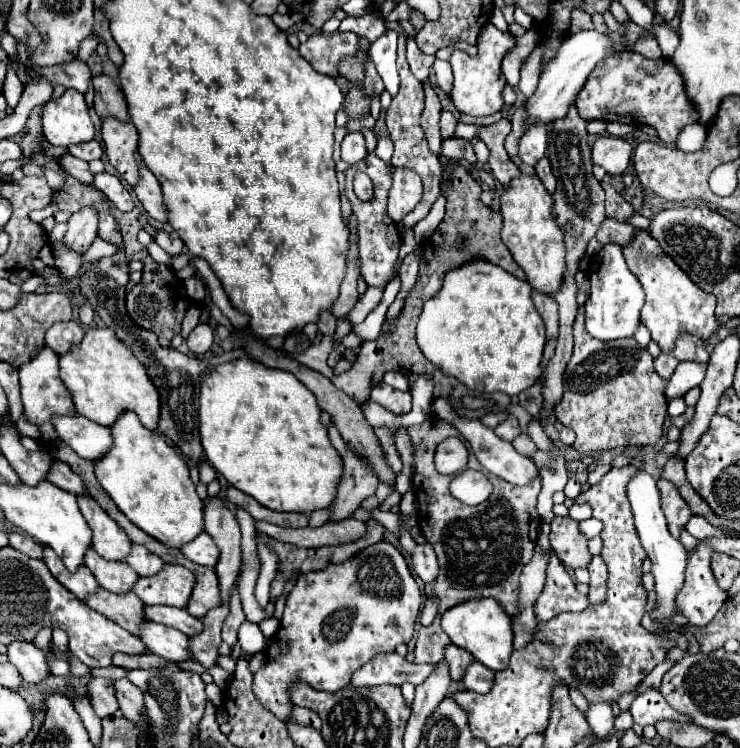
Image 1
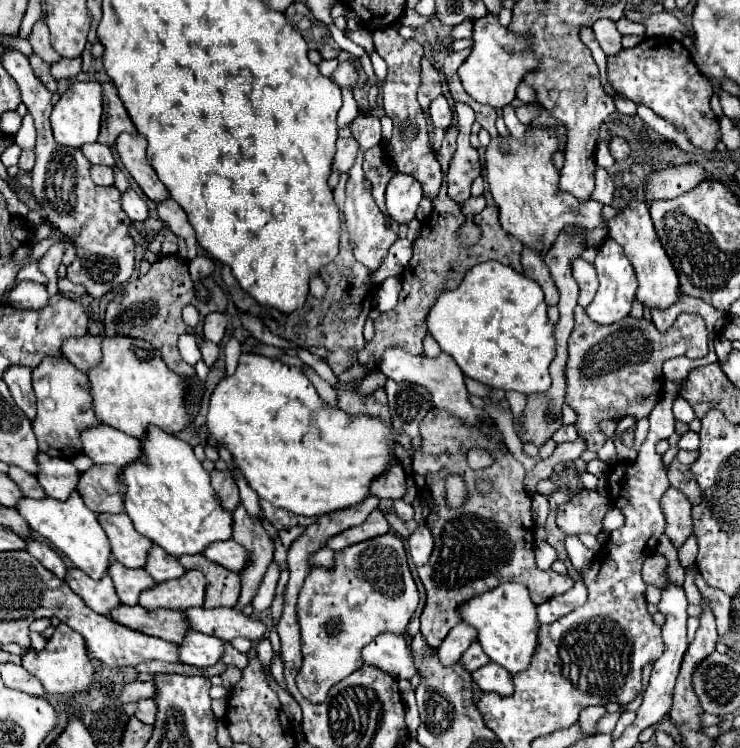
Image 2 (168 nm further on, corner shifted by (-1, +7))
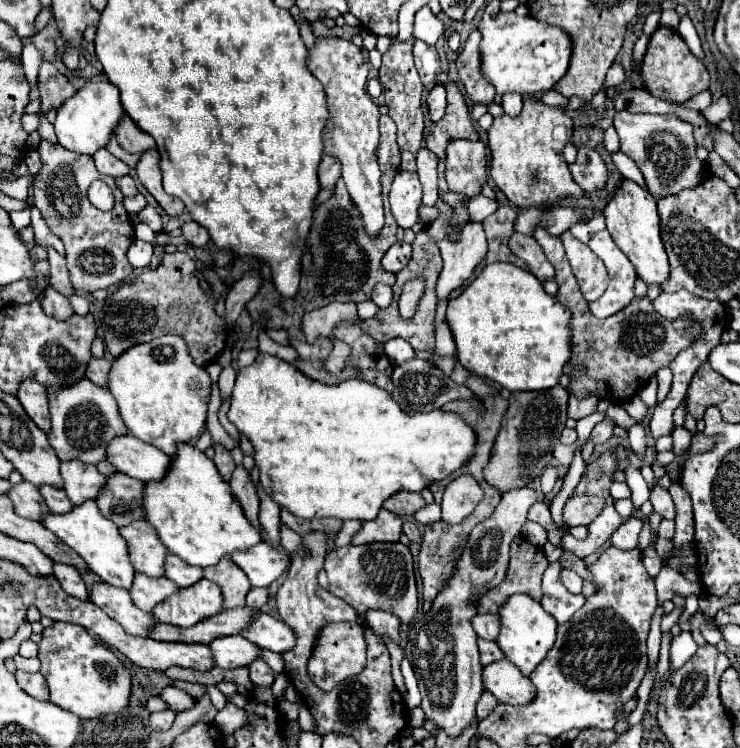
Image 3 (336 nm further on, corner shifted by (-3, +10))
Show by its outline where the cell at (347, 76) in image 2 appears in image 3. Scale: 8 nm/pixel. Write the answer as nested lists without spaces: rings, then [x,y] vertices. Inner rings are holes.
[[[315,37],[315,45],[307,55],[309,71],[321,81],[327,95],[329,121],[323,131],[325,155],[333,155],[341,163],[341,177],[349,189],[355,207],[361,211],[365,229],[377,237],[383,229],[383,201],[379,183],[379,105],[367,93],[369,63],[359,47],[339,37]]]

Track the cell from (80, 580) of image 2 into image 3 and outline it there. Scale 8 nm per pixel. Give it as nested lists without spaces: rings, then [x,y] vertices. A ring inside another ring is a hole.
[[[95,583],[91,591],[91,601],[101,607],[109,617],[113,617],[129,635],[149,637],[151,629],[157,625],[151,613],[137,609],[131,601],[129,591],[121,587],[111,587],[107,583]]]

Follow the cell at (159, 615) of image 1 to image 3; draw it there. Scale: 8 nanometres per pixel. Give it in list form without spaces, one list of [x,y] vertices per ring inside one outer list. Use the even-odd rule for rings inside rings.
[[[259,613],[251,623],[251,627],[245,629],[241,635],[251,643],[263,649],[271,649],[275,653],[285,653],[293,649],[293,643],[295,643],[293,629],[279,619],[273,619],[267,613]]]

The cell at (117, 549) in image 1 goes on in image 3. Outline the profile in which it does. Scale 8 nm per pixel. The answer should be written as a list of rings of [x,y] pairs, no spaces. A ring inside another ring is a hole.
[[[135,521],[119,531],[129,543],[133,567],[147,577],[163,577],[167,549],[161,545],[153,525],[147,525],[147,521]]]

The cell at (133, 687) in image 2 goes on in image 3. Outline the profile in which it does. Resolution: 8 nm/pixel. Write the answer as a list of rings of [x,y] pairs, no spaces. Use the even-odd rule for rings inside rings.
[[[167,687],[167,689],[163,689],[161,697],[163,697],[163,701],[169,703],[169,707],[171,707],[175,713],[187,711],[187,709],[191,709],[191,707],[195,705],[195,699],[189,697],[185,691],[177,689],[177,687]]]

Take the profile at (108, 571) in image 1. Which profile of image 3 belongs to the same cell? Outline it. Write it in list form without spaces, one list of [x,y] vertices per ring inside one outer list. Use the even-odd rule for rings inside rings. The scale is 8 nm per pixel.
[[[137,573],[129,593],[131,593],[133,603],[139,609],[153,611],[153,607],[157,603],[165,601],[165,597],[169,597],[169,595],[173,595],[177,591],[179,591],[179,587],[171,579],[167,579],[167,577],[153,579],[153,577],[145,577],[143,573]]]

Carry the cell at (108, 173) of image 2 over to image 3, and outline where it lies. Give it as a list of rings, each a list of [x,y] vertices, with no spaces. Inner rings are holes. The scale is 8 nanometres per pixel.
[[[127,175],[127,177],[121,177],[121,179],[117,179],[115,181],[117,183],[117,187],[121,189],[121,193],[125,195],[125,197],[133,197],[133,195],[137,195],[139,191],[137,191],[137,185],[135,185],[135,181]]]

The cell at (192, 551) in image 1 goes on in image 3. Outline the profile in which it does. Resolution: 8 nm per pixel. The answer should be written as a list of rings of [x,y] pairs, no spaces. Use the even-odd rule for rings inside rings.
[[[261,541],[249,551],[235,551],[231,555],[231,561],[245,571],[253,587],[269,587],[289,569],[291,555]]]

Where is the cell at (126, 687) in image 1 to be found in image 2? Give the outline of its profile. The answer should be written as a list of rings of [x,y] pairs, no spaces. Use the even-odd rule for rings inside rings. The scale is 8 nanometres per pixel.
[[[137,700],[137,712],[135,716],[145,722],[145,724],[153,724],[155,722],[155,712],[157,712],[157,706],[153,700]]]

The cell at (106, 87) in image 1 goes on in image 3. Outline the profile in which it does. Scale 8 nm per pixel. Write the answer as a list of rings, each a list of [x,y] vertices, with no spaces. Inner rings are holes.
[[[127,115],[123,117],[121,125],[117,127],[115,135],[111,137],[107,151],[111,155],[115,155],[117,159],[121,159],[123,163],[127,163],[131,169],[137,167],[137,161],[141,159],[141,153],[145,153],[145,149],[157,149],[153,137],[149,137],[147,133],[143,133]]]

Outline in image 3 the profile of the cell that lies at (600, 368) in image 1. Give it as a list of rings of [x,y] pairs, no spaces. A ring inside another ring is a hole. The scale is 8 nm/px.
[[[537,227],[533,231],[533,237],[543,247],[547,259],[555,267],[555,281],[559,283],[557,299],[573,313],[573,357],[565,365],[565,375],[571,377],[571,371],[579,365],[585,367],[583,377],[573,377],[569,383],[569,393],[575,393],[577,397],[585,397],[589,393],[597,393],[603,399],[609,399],[613,403],[629,401],[637,389],[641,389],[651,375],[655,375],[657,369],[667,367],[675,355],[689,347],[693,333],[697,329],[687,319],[665,319],[653,309],[653,301],[645,297],[635,297],[629,307],[621,309],[619,313],[597,319],[591,315],[587,301],[583,299],[577,279],[573,277],[573,271],[569,267],[569,261],[565,257],[565,249],[559,237],[549,235],[543,227]]]

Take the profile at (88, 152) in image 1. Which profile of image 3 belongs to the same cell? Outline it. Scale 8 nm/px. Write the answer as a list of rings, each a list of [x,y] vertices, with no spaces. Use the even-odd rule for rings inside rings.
[[[99,149],[99,151],[93,155],[93,159],[95,159],[97,171],[103,173],[103,175],[109,175],[109,177],[113,177],[113,179],[131,173],[131,169],[129,169],[123,161],[115,159],[107,149]]]

